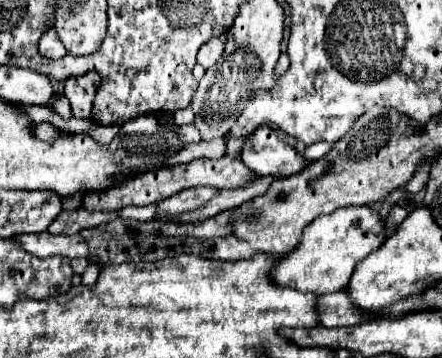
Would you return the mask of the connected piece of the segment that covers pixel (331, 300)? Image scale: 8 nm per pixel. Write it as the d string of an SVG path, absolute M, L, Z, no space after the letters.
M346 290L316 298L316 312L318 312L320 326L326 326L326 328L354 326L358 322L372 320L370 314L362 314L362 312L354 314L352 310L354 308L350 308L350 300L346 296Z

